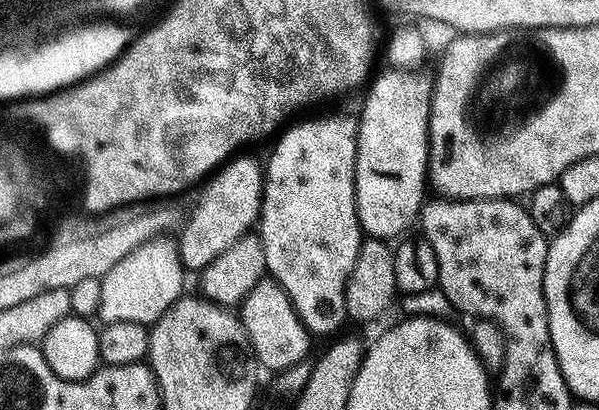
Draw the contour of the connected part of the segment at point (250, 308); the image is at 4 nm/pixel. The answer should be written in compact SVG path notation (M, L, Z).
M264 277L254 286L252 293L240 304L240 318L250 338L254 358L265 370L267 367L272 373L286 371L311 354L312 336L277 279Z

